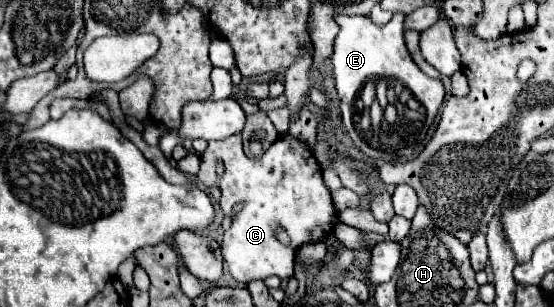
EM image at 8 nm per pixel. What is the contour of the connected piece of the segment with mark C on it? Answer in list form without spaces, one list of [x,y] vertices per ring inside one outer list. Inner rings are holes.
[[[240,133],[230,135],[222,141],[210,141],[206,151],[200,157],[202,157],[202,163],[200,163],[200,171],[196,175],[198,181],[206,189],[212,189],[212,187],[220,189],[220,207],[222,207],[224,215],[232,219],[230,229],[224,233],[222,255],[228,263],[230,275],[236,281],[248,283],[252,279],[266,279],[270,275],[278,275],[280,279],[292,277],[292,265],[294,265],[294,255],[296,255],[298,247],[302,247],[304,243],[322,241],[334,231],[338,215],[336,215],[336,209],[332,203],[332,195],[322,181],[322,167],[318,165],[316,157],[312,157],[312,151],[308,149],[308,145],[304,141],[292,137],[290,133],[280,133],[278,139],[268,149],[268,153],[264,153],[260,159],[250,159],[244,155]],[[238,201],[244,203],[244,209],[240,213],[232,213],[232,207]],[[278,227],[282,227],[290,235],[292,243],[288,247],[276,239]]]

